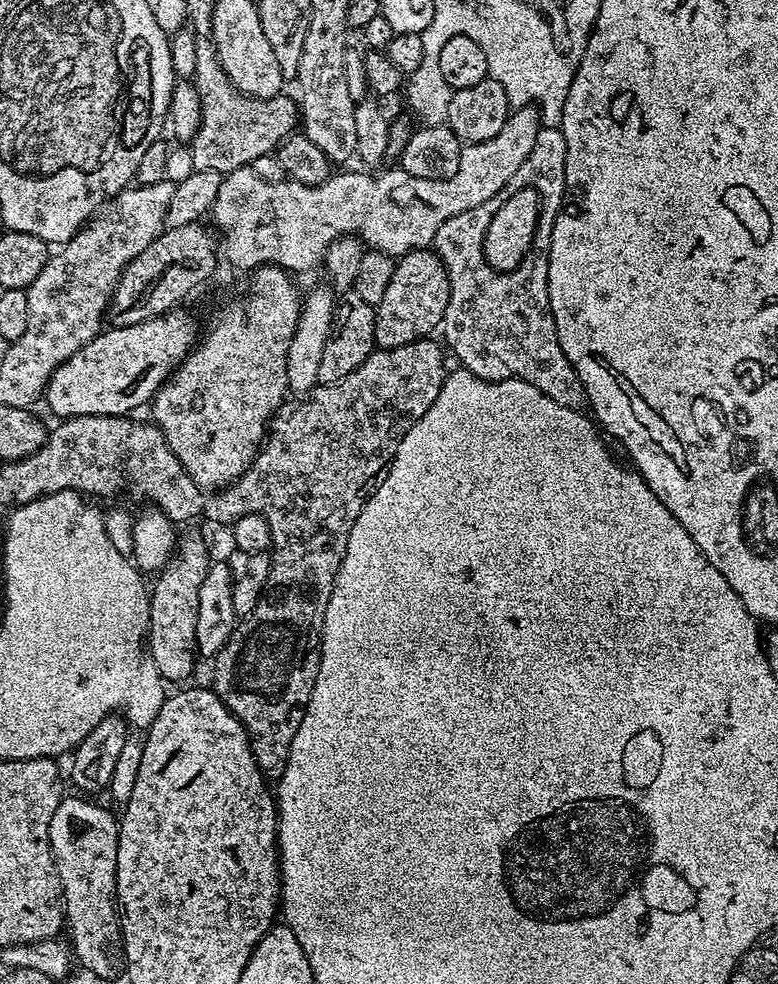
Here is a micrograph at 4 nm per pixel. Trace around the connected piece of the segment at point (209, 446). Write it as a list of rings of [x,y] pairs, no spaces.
[[[258,348],[258,352],[254,352],[252,356],[238,356],[242,352],[230,352],[230,354],[232,354],[230,360],[218,360],[218,376],[206,376],[206,380],[186,380],[186,382],[171,382],[169,379],[153,396],[150,406],[154,414],[153,423],[162,430],[167,444],[179,458],[180,464],[194,478],[196,484],[205,490],[222,490],[229,487],[252,464],[253,458],[259,452],[260,445],[263,444],[267,435],[267,425],[283,405],[286,398],[284,396],[287,396],[289,389],[290,378],[285,370],[285,366],[288,364],[288,351],[285,348]]]

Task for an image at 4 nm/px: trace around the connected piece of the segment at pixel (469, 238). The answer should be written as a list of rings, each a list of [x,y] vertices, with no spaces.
[[[541,127],[538,138],[534,142],[534,150],[518,166],[514,178],[510,178],[507,191],[513,193],[523,188],[532,188],[540,196],[540,216],[537,218],[536,233],[533,242],[523,260],[510,272],[496,271],[488,264],[484,257],[484,239],[487,227],[495,212],[502,206],[503,195],[490,198],[482,202],[482,206],[474,206],[470,210],[462,210],[462,214],[454,214],[442,226],[438,226],[438,234],[434,234],[431,247],[444,264],[444,269],[450,282],[450,298],[446,302],[446,314],[442,325],[444,332],[443,343],[457,356],[459,367],[473,372],[483,380],[521,380],[530,382],[542,394],[554,398],[558,406],[566,406],[577,410],[583,409],[586,404],[584,383],[572,369],[572,363],[566,358],[562,346],[558,342],[556,323],[550,310],[548,297],[548,251],[552,241],[552,231],[556,215],[566,203],[564,187],[566,186],[566,138],[561,134],[559,127]]]

